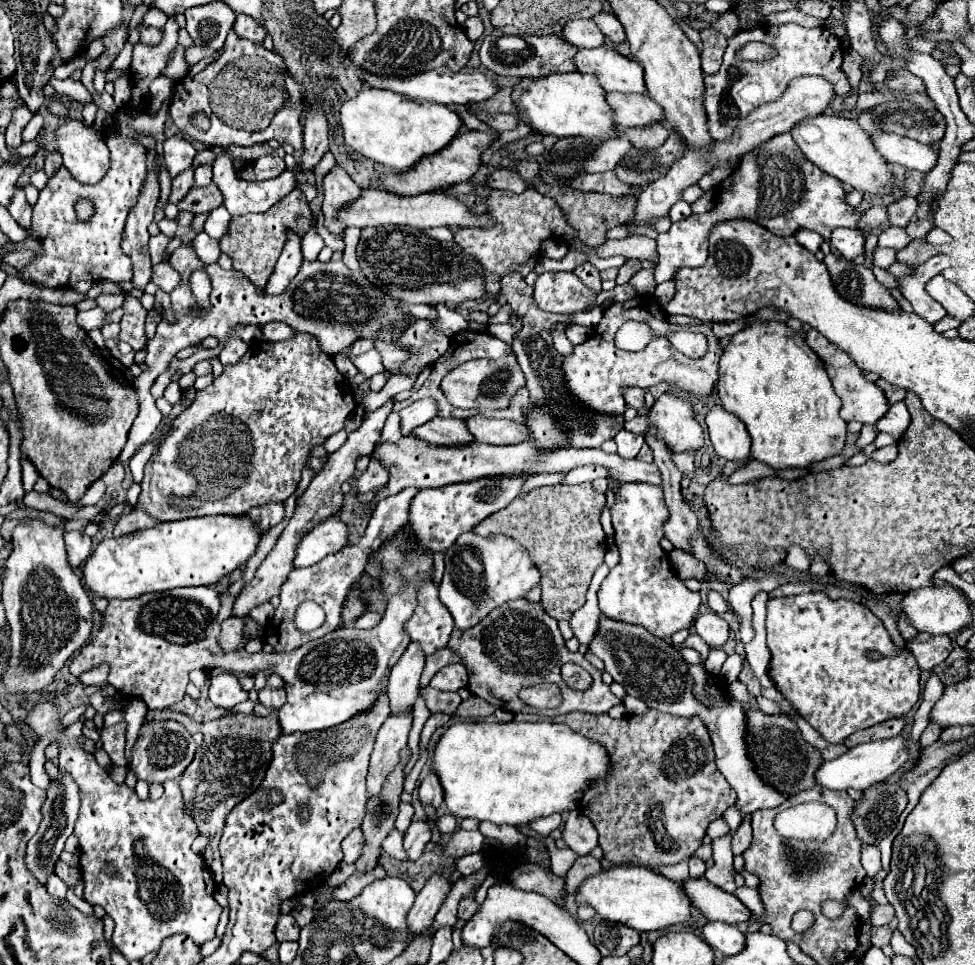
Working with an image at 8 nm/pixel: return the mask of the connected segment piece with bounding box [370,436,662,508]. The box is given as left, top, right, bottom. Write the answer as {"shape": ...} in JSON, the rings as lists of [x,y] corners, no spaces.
{"shape":[[[404,436],[400,438],[398,444],[382,444],[374,450],[372,458],[380,458],[382,464],[390,470],[390,482],[386,484],[384,490],[378,492],[378,496],[370,502],[374,508],[376,502],[384,496],[390,496],[394,492],[400,492],[408,486],[412,488],[442,488],[448,484],[458,484],[458,482],[472,482],[480,478],[516,478],[516,476],[536,476],[536,474],[552,474],[552,472],[568,472],[572,468],[596,464],[604,466],[608,470],[608,478],[618,480],[620,484],[624,482],[648,482],[648,484],[658,484],[662,486],[660,472],[656,464],[640,462],[636,458],[632,460],[620,460],[616,454],[606,454],[602,450],[576,450],[576,448],[558,448],[558,450],[540,450],[534,444],[516,444],[508,448],[492,448],[490,444],[478,444],[472,442],[468,448],[432,448],[432,444],[420,442],[416,436]]]}

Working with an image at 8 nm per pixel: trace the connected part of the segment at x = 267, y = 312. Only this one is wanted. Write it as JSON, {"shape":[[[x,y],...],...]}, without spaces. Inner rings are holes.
{"shape":[[[182,244],[170,256],[168,262],[182,276],[182,284],[170,294],[172,308],[174,308],[178,322],[176,324],[160,322],[156,328],[156,336],[146,346],[148,370],[142,372],[132,382],[132,388],[138,394],[140,410],[129,430],[128,440],[118,457],[118,461],[122,463],[127,463],[134,456],[162,421],[162,414],[156,407],[155,400],[150,394],[150,388],[156,382],[156,378],[162,372],[166,372],[170,360],[174,358],[174,354],[178,350],[196,346],[206,336],[216,336],[220,340],[226,340],[230,330],[236,324],[262,326],[268,322],[286,322],[296,332],[312,332],[312,336],[316,336],[320,340],[320,346],[324,348],[324,352],[334,356],[334,354],[340,354],[346,348],[350,348],[360,338],[376,340],[376,332],[380,332],[382,328],[408,324],[408,316],[410,316],[408,312],[404,314],[404,306],[400,304],[398,298],[388,296],[382,288],[376,288],[362,272],[352,272],[342,260],[330,260],[326,264],[322,264],[318,260],[314,260],[314,262],[304,260],[296,278],[278,296],[270,296],[264,290],[258,290],[250,280],[246,280],[242,276],[242,272],[222,270],[218,264],[210,264],[210,266],[200,264],[200,260],[196,260],[196,256],[192,256],[192,248],[188,248],[188,244]],[[198,268],[204,268],[212,280],[212,292],[210,292],[212,308],[210,308],[210,312],[204,312],[204,314],[200,314],[202,310],[196,306],[196,300],[188,286],[190,274]],[[314,298],[316,298],[316,306],[308,306],[314,302]],[[404,316],[406,316],[406,322],[404,322]]]}

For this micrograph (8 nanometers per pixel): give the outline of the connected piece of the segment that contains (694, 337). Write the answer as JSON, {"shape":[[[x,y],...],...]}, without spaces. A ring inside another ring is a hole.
{"shape":[[[684,330],[668,332],[666,338],[678,352],[682,352],[688,358],[702,358],[708,350],[706,336],[698,334],[698,332],[684,332]]]}

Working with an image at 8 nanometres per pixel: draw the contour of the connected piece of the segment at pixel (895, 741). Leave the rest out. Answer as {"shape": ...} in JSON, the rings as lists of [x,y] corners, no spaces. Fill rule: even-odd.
{"shape":[[[892,736],[886,740],[872,740],[848,750],[844,756],[834,758],[832,762],[824,762],[816,772],[816,782],[832,790],[848,790],[848,788],[866,790],[868,786],[878,784],[888,776],[892,776],[898,768],[902,768],[908,762],[908,758],[910,758],[910,750],[906,738]]]}

